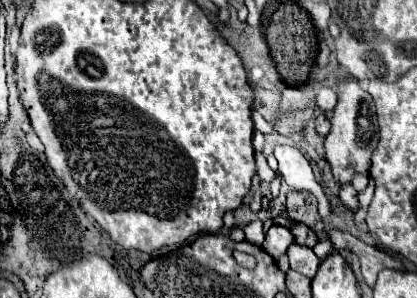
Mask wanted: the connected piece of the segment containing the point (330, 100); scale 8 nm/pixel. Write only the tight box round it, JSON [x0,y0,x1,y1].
[316,87,336,115]

